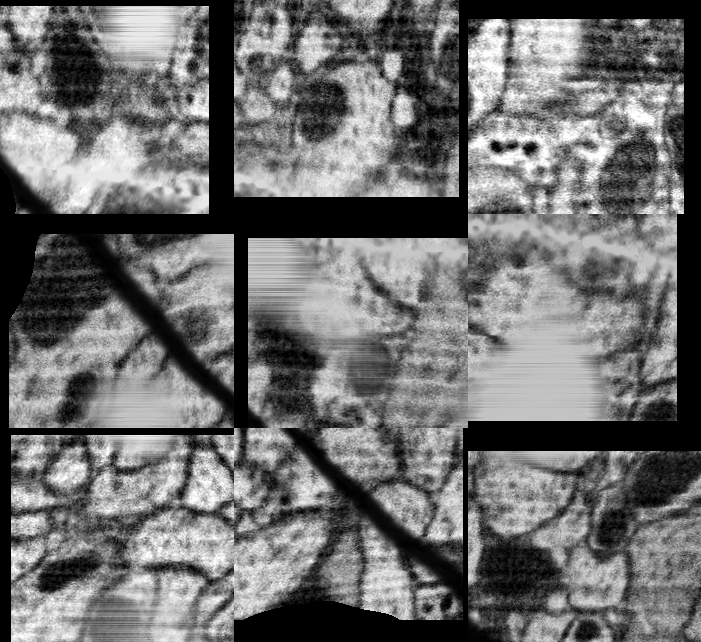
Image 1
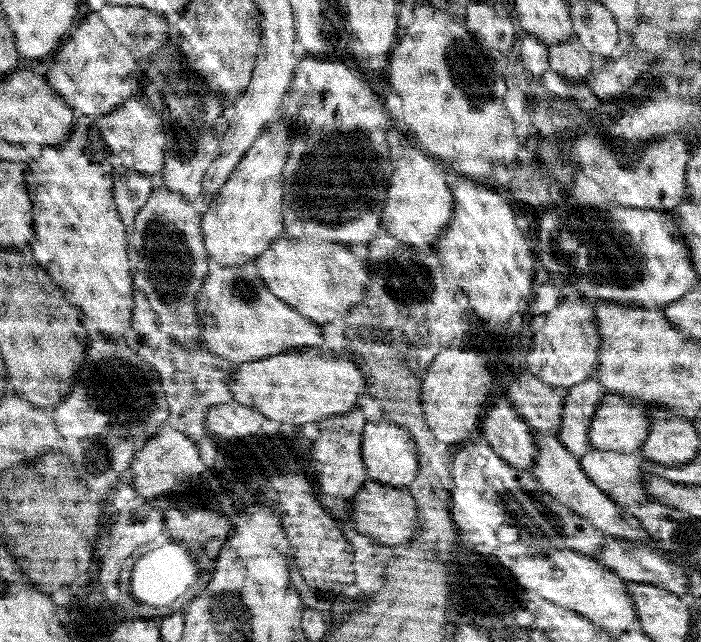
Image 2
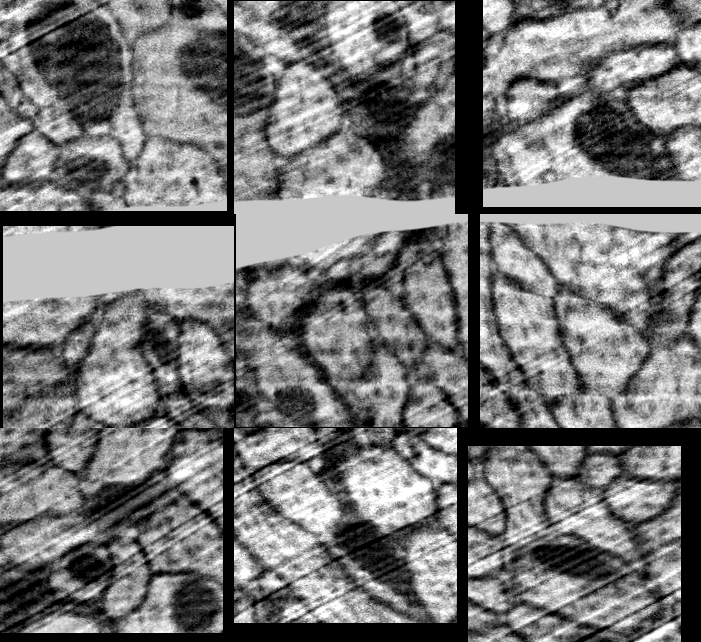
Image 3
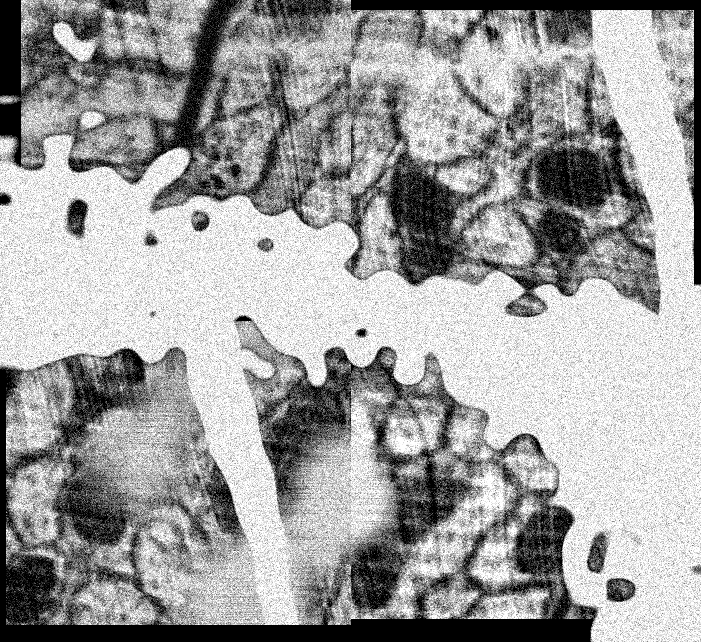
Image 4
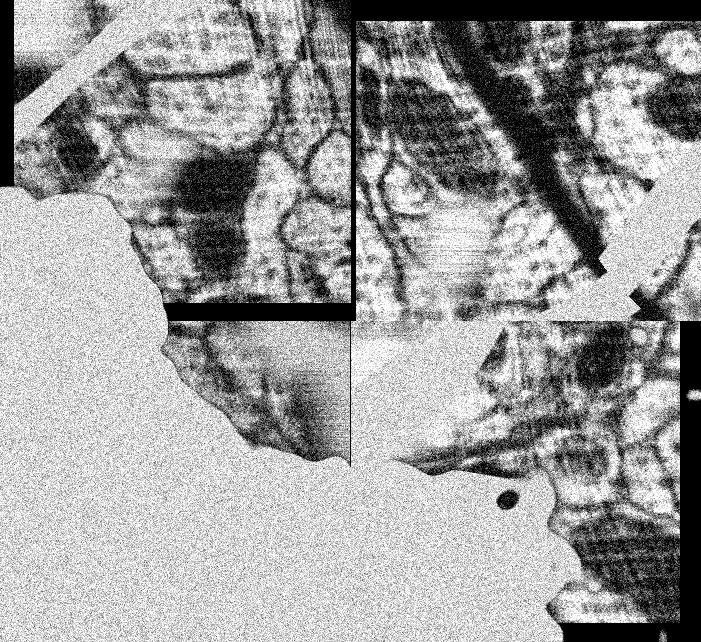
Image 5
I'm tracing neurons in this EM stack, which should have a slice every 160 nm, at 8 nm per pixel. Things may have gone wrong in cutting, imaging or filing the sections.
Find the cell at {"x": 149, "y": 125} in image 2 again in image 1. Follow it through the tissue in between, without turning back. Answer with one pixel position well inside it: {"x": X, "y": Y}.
{"x": 663, "y": 223}

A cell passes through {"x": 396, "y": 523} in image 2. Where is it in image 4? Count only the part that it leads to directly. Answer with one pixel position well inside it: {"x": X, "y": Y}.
{"x": 337, "y": 203}

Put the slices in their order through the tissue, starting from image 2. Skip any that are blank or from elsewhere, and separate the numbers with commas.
2, 4, 5, 1, 3

